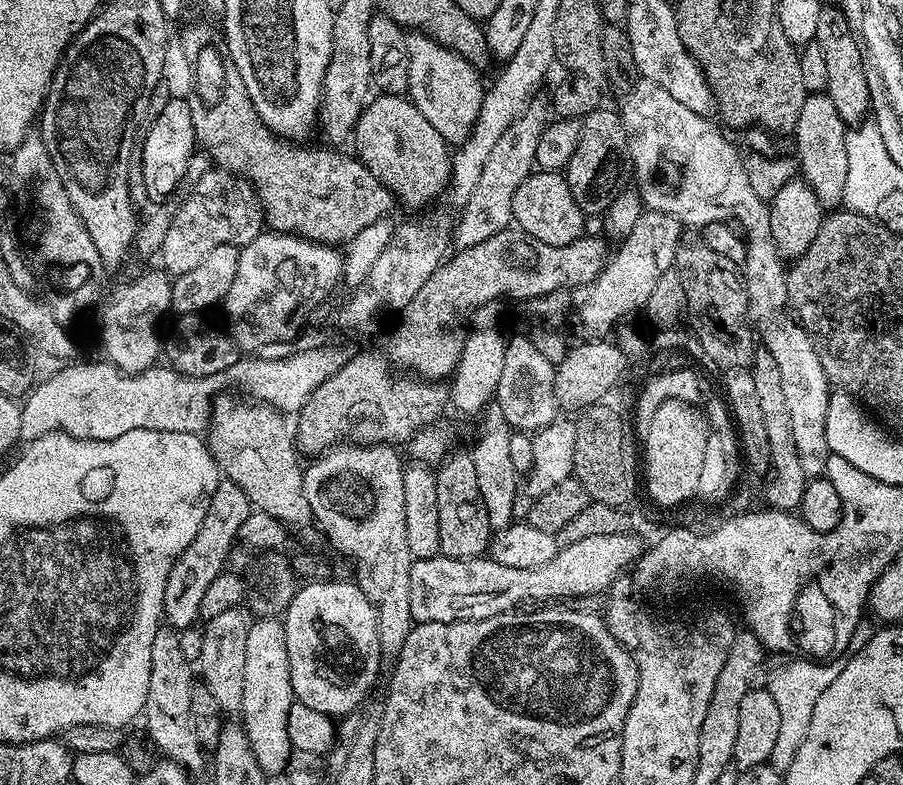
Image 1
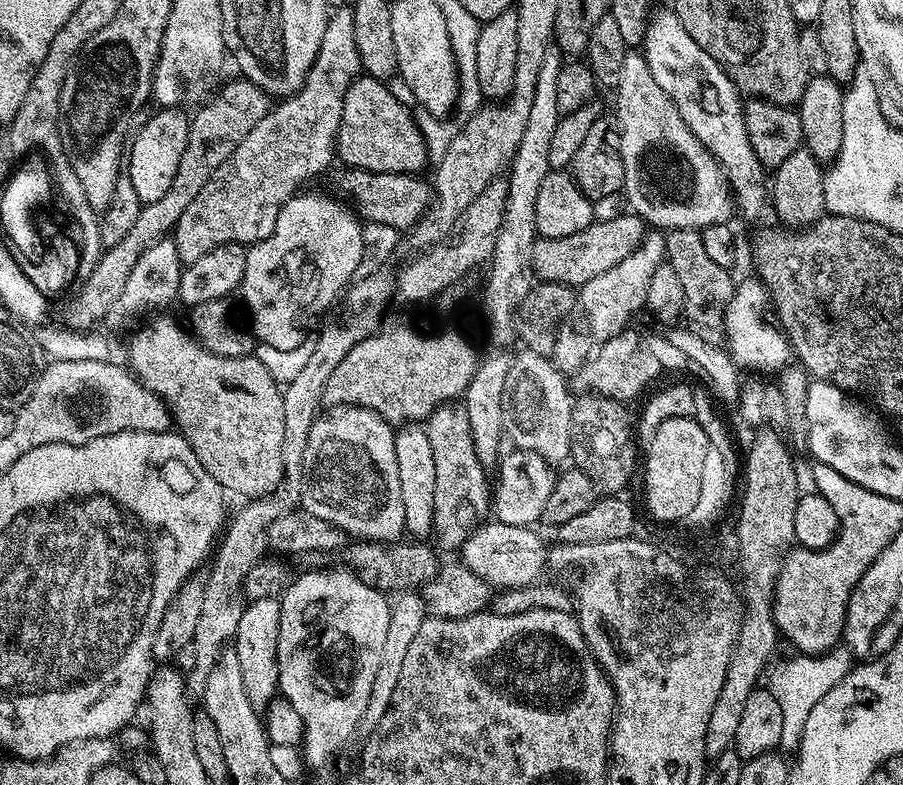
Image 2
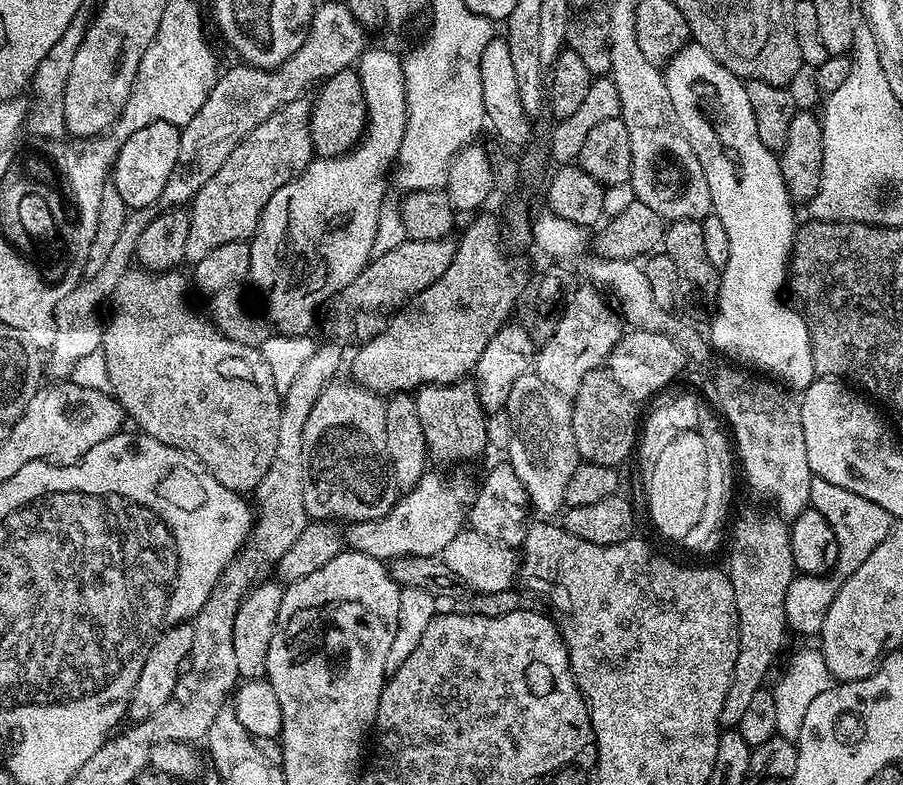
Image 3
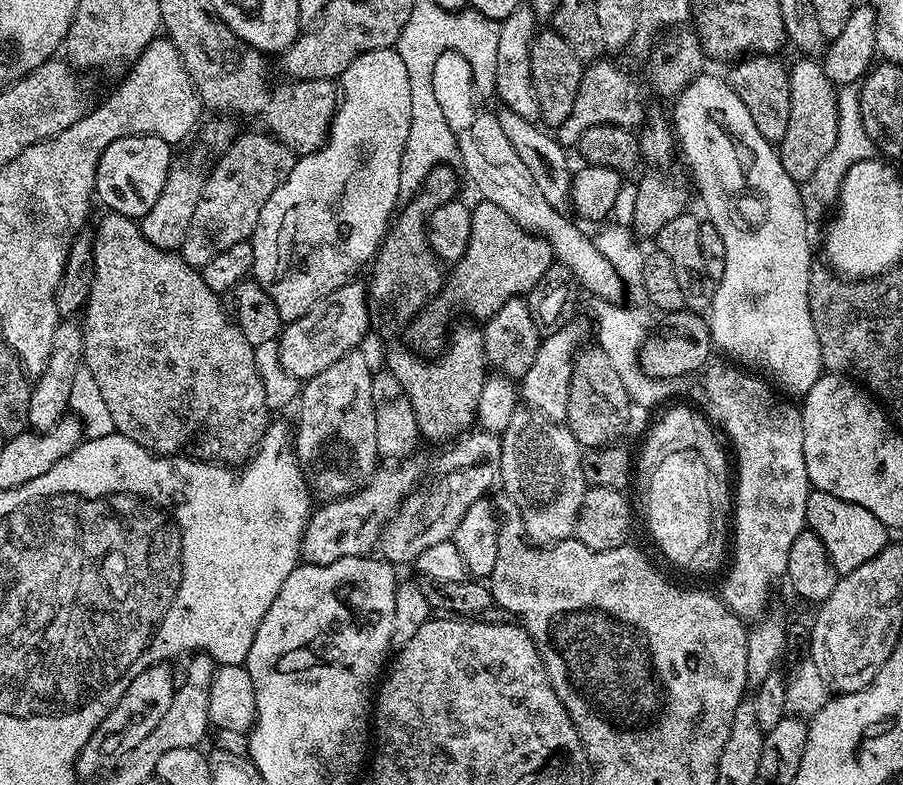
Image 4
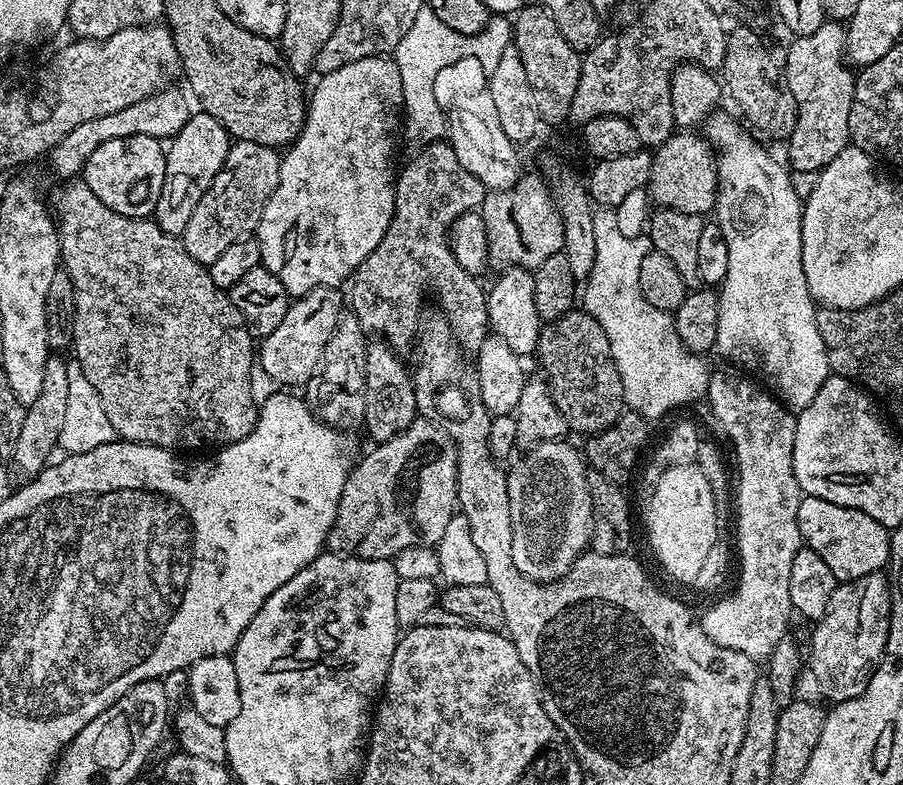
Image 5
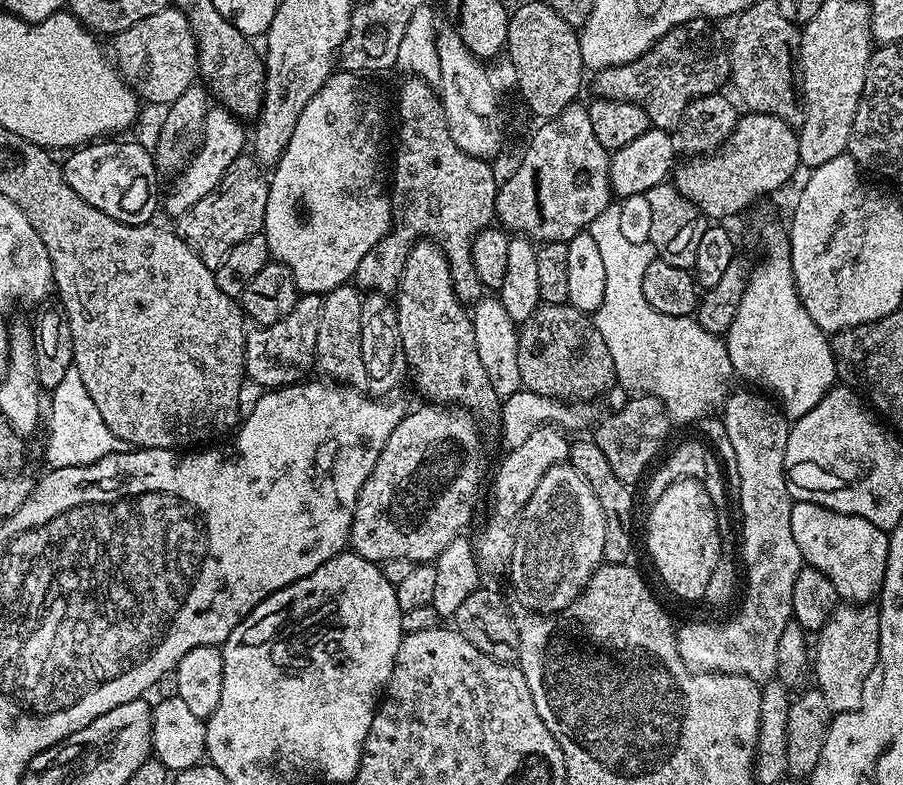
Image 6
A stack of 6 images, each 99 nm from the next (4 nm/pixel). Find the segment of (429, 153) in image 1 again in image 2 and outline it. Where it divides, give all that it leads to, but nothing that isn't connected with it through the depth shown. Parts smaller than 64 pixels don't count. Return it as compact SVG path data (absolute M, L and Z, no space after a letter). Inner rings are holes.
M361 74L350 90L346 90L336 156L344 166L367 172L423 173L423 168L430 164L424 133L420 132L413 113L408 113L407 106L400 104L399 98L388 87L383 80Z

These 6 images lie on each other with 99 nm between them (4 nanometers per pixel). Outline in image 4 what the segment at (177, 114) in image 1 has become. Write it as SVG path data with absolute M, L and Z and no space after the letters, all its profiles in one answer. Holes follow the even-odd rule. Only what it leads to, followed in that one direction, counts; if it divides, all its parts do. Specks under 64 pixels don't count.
M123 136L118 142L110 142L98 162L95 195L109 212L139 218L158 202L162 186L166 186L168 172L174 159L173 145L157 136Z

